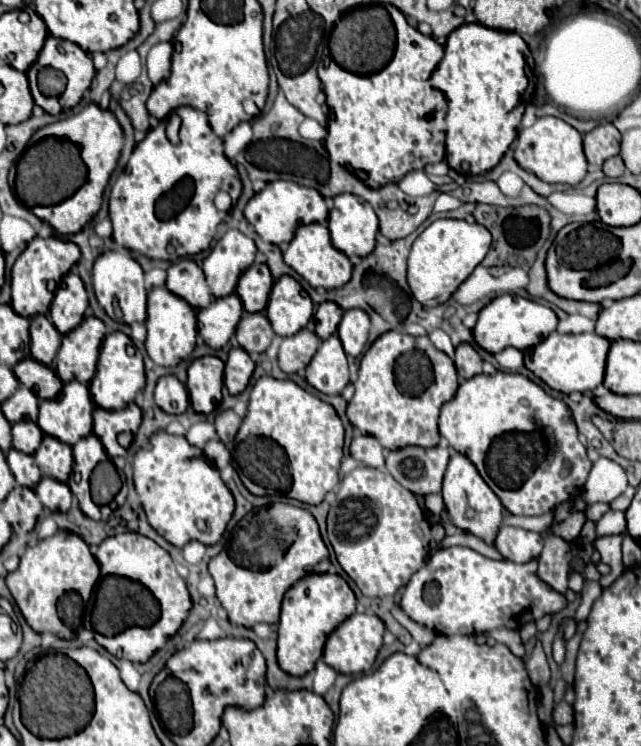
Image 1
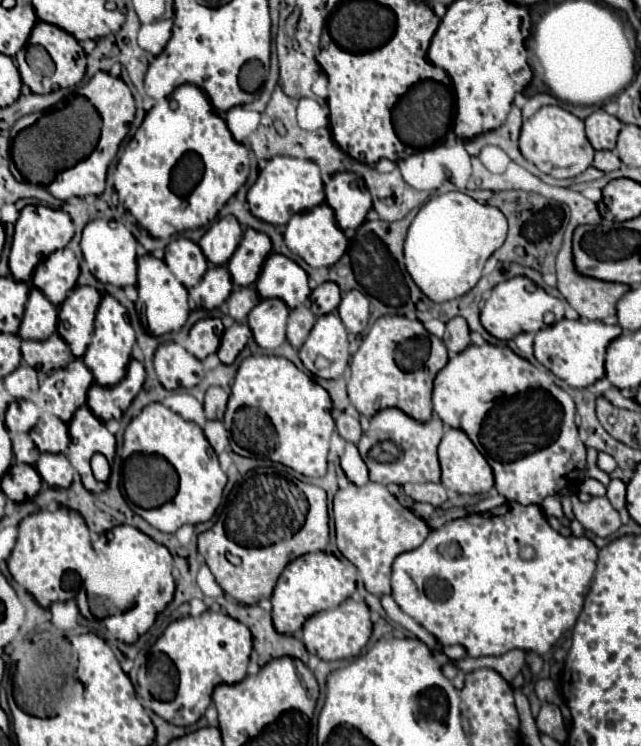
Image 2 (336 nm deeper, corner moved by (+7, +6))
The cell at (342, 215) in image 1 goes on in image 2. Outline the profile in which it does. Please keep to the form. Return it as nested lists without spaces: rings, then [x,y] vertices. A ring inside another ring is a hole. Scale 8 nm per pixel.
[[[339,172],[325,184],[327,204],[335,212],[337,226],[341,230],[359,228],[367,212],[371,210],[371,194],[365,188],[363,178],[353,172]]]

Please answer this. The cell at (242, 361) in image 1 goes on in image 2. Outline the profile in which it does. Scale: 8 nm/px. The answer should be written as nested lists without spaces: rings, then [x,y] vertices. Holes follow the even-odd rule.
[[[235,322],[229,330],[225,330],[223,338],[221,338],[221,346],[219,346],[219,360],[223,364],[233,364],[233,360],[239,356],[239,352],[245,348],[247,340],[251,336],[251,330],[247,324]]]

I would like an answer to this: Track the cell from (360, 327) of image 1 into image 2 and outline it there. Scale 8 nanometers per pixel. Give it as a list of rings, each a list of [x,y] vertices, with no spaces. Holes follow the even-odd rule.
[[[359,290],[345,292],[345,296],[337,308],[337,314],[339,314],[341,322],[345,324],[347,332],[359,334],[367,326],[367,320],[369,320],[369,300]]]

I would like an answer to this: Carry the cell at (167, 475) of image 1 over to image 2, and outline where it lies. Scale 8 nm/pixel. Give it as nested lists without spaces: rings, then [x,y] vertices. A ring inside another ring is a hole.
[[[153,402],[137,414],[131,424],[125,430],[125,442],[129,448],[143,448],[137,454],[159,454],[163,456],[179,474],[179,488],[173,500],[165,502],[165,506],[159,506],[157,510],[143,510],[139,514],[145,518],[151,526],[155,526],[161,532],[175,534],[177,528],[185,524],[199,524],[199,522],[209,522],[221,502],[223,488],[227,484],[227,476],[217,462],[217,454],[209,446],[203,430],[193,424],[183,420],[179,414],[171,412],[159,402]]]

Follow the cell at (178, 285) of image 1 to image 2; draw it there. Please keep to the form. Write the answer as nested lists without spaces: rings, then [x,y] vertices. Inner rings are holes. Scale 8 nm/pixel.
[[[175,238],[169,242],[165,264],[185,288],[193,288],[207,270],[207,258],[201,254],[201,248],[187,238]]]

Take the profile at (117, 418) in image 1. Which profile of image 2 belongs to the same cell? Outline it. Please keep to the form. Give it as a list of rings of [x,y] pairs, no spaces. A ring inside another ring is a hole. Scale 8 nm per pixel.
[[[131,360],[127,376],[117,386],[111,386],[111,388],[101,388],[97,384],[91,386],[87,406],[103,422],[121,420],[121,416],[125,414],[125,410],[141,390],[143,380],[145,380],[143,364],[137,360]]]

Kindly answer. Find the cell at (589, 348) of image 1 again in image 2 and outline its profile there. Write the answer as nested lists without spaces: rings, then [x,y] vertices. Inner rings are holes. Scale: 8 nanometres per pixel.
[[[559,320],[535,334],[535,358],[559,380],[573,388],[587,388],[605,376],[603,356],[607,344],[621,334],[619,326],[609,326],[591,320]]]

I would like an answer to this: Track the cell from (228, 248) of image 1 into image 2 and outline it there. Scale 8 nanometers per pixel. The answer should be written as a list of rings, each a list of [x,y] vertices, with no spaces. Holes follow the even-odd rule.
[[[225,216],[217,220],[207,234],[199,240],[205,258],[215,266],[225,266],[233,252],[237,250],[243,236],[243,228],[235,216]]]

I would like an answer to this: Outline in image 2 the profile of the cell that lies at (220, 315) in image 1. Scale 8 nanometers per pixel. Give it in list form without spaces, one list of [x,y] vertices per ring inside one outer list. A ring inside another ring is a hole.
[[[211,266],[201,282],[191,290],[191,298],[203,310],[219,308],[231,294],[233,282],[229,278],[229,270],[225,266]]]

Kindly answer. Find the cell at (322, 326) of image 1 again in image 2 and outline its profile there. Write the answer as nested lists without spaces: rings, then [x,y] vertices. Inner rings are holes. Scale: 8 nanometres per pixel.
[[[325,282],[317,286],[311,294],[311,310],[315,316],[325,316],[333,312],[341,302],[341,290],[335,282]]]

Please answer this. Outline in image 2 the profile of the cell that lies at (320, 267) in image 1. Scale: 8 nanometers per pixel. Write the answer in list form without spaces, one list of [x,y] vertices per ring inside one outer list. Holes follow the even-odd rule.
[[[327,204],[315,206],[313,210],[303,212],[303,214],[295,214],[287,222],[283,238],[285,238],[287,248],[293,254],[301,256],[311,268],[331,268],[339,262],[339,258],[347,250],[347,238],[345,238],[343,230],[337,226],[337,222],[333,218],[333,210],[329,210]]]

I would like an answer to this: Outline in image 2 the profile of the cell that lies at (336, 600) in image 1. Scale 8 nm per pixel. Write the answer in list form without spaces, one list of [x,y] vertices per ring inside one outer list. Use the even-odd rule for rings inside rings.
[[[305,554],[289,562],[283,574],[277,580],[277,586],[271,596],[273,604],[273,626],[279,634],[295,634],[303,628],[307,618],[317,612],[339,606],[355,592],[355,572],[345,562],[335,558],[333,554]]]

